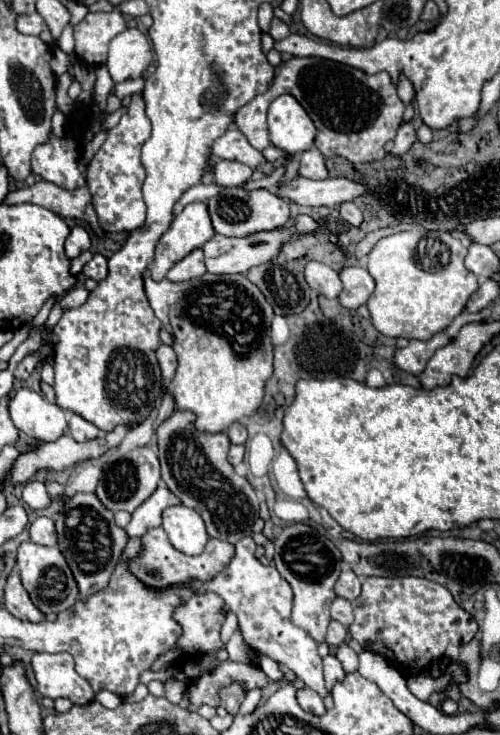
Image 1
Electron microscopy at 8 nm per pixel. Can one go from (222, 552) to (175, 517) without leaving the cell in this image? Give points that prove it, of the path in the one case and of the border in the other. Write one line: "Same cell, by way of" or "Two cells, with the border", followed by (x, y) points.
Two cells, with the border (162, 526), (167, 533), (170, 543), (180, 553), (184, 553), (184, 555), (201, 555), (209, 538)

